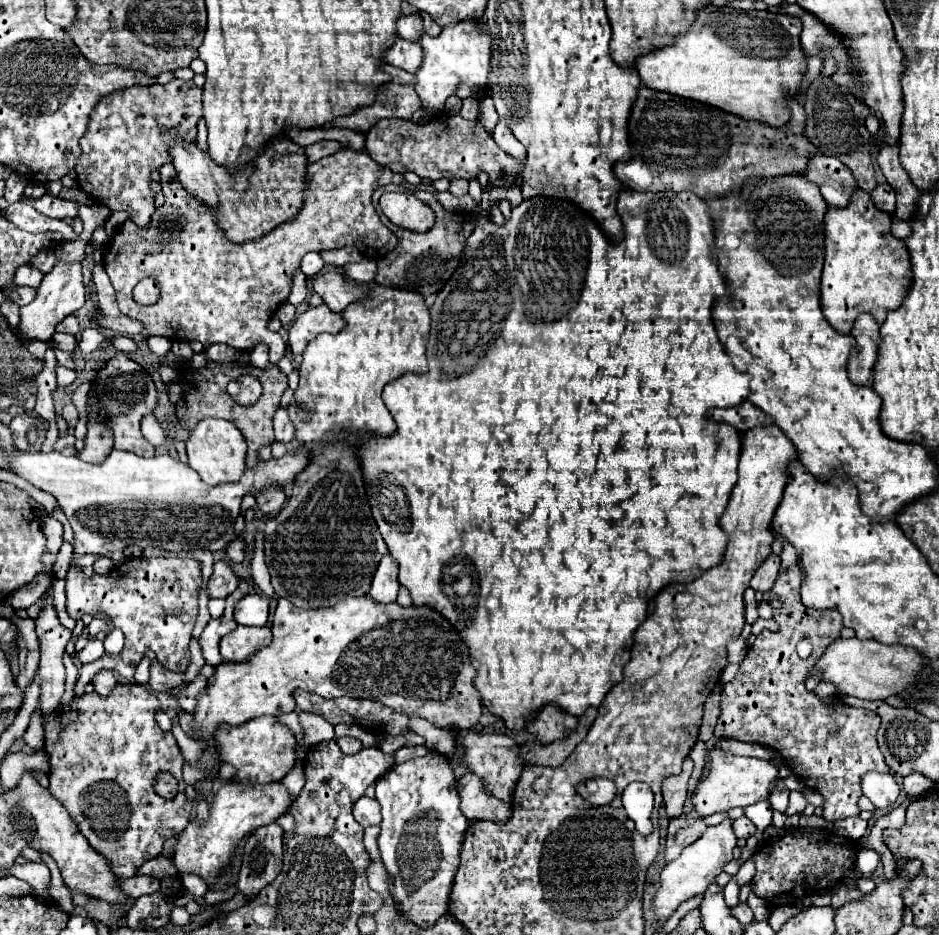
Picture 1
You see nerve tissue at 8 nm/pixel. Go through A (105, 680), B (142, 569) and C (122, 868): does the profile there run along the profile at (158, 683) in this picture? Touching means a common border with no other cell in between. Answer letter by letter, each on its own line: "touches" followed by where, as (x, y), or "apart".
A: apart
B: touches (160, 663)
C: touches (151, 690)

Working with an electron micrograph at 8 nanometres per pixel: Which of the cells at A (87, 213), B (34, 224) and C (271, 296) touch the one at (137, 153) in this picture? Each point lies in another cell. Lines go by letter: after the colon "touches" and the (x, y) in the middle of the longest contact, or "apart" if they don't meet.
A: touches (104, 205)
B: apart
C: touches (143, 226)

